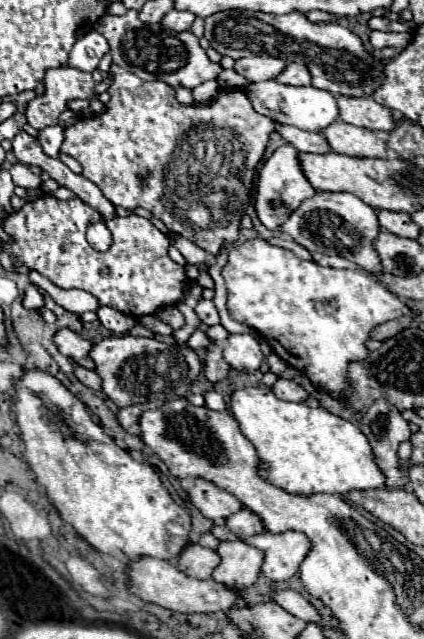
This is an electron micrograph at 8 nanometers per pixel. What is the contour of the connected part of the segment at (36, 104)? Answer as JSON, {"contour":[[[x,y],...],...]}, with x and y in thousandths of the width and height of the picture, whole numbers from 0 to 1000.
{"contour":[[[165,103],[113,110],[104,128],[104,150],[94,150],[94,156],[71,156],[61,166],[61,188],[85,203],[137,194],[137,182],[160,169],[156,163],[184,153],[217,153],[226,135],[212,113]]]}

